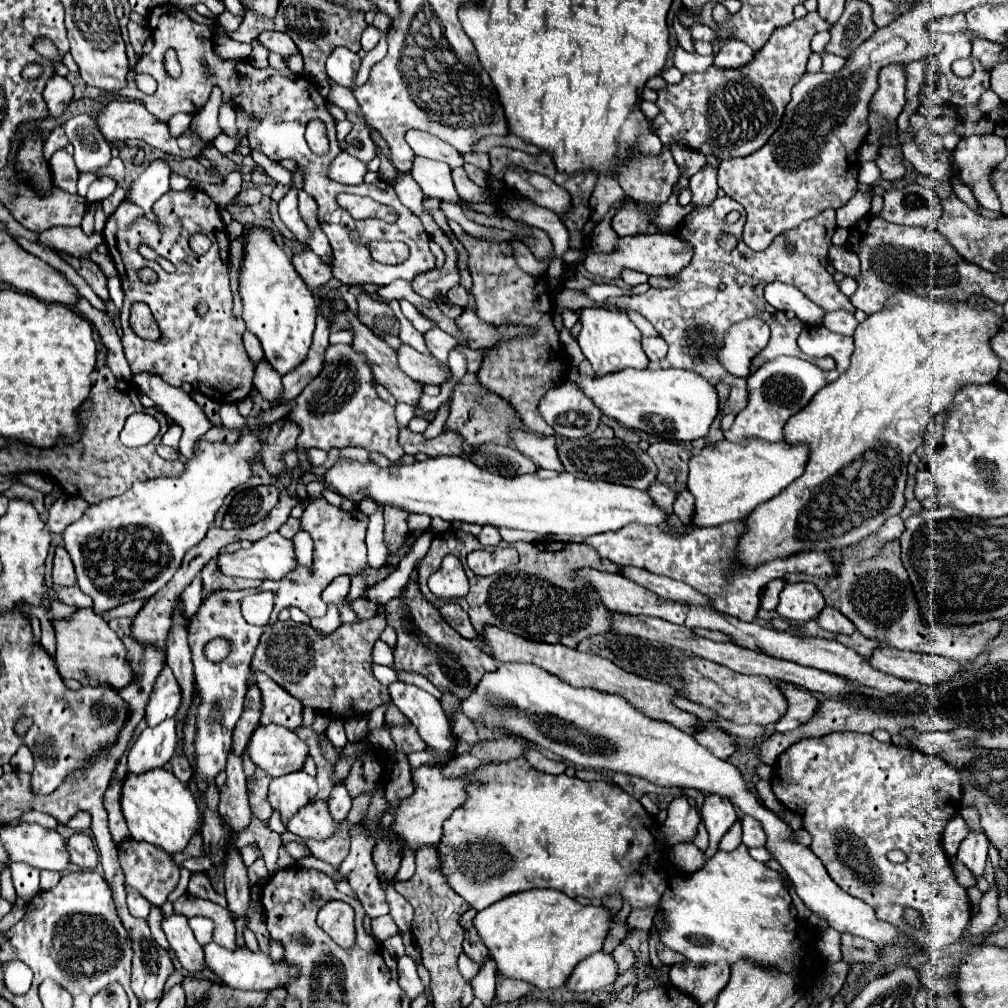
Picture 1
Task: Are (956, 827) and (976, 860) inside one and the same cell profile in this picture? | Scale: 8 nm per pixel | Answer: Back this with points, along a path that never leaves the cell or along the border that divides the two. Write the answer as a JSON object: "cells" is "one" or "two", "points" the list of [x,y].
{"cells":"two","points":[[956,857],[960,844],[966,839],[966,836],[969,836],[969,833],[971,831]]}

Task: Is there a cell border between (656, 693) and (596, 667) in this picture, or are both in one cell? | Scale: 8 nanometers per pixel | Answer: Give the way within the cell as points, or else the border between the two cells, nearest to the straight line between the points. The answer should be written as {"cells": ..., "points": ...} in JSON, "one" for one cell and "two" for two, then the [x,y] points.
{"cells":"one","points":[[626,682]]}

